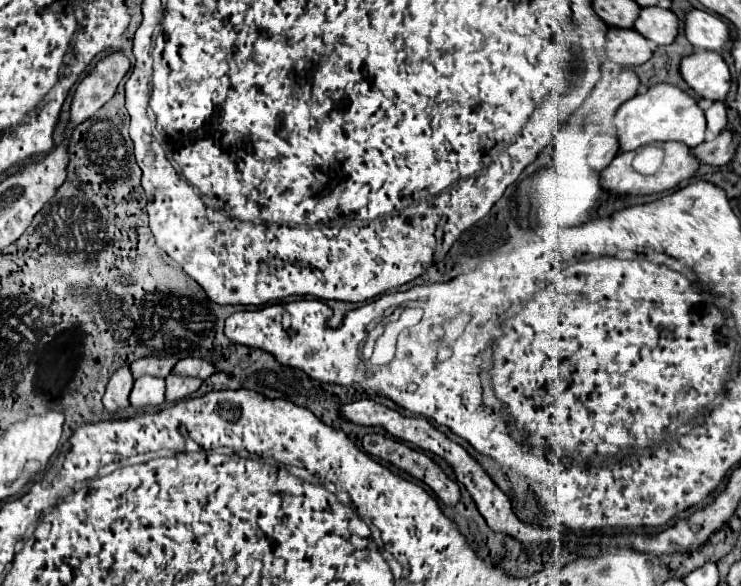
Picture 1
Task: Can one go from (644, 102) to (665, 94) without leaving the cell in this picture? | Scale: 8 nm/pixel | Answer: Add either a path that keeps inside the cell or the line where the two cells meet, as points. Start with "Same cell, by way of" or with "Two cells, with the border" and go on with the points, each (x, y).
Same cell, by way of (656, 107)

